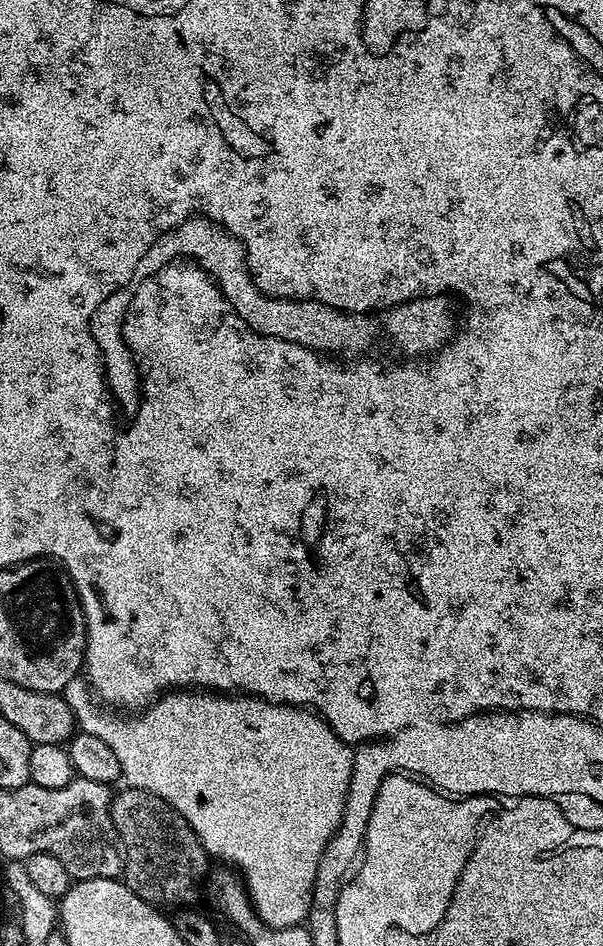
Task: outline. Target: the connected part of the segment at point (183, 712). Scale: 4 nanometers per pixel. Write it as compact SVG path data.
M77 678L68 683L63 690L63 698L76 716L79 731L94 734L94 738L102 738L110 750L118 758L120 775L123 783L130 788L148 791L157 795L174 808L186 820L194 834L202 842L209 857L220 859L238 869L247 889L256 913L272 928L294 928L303 925L308 919L308 911L312 905L312 887L318 870L318 858L322 858L322 850L330 842L330 838L338 830L342 822L343 807L346 806L346 794L350 790L350 774L352 773L353 745L343 744L334 734L334 730L324 721L323 716L294 704L274 704L270 700L261 700L258 696L247 694L221 694L215 690L169 690L159 697L151 706L139 714L132 714L129 720L119 720L116 716L104 716L105 709L94 699L94 693L84 678Z

